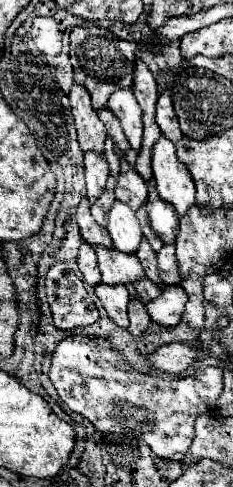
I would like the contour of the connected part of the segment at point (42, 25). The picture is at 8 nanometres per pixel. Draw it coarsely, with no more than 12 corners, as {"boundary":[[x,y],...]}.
{"boundary":[[35,16],[29,34],[41,54],[61,52],[53,18]]}

